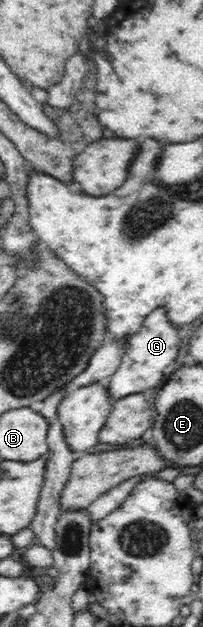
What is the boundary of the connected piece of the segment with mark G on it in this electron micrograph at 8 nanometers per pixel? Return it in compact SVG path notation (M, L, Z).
M160 306L153 310L144 319L138 332L128 341L120 367L105 381L112 400L117 401L129 394L141 393L162 384L164 369L178 358L180 344L182 342L178 338L178 326L174 326L168 320L166 309Z

